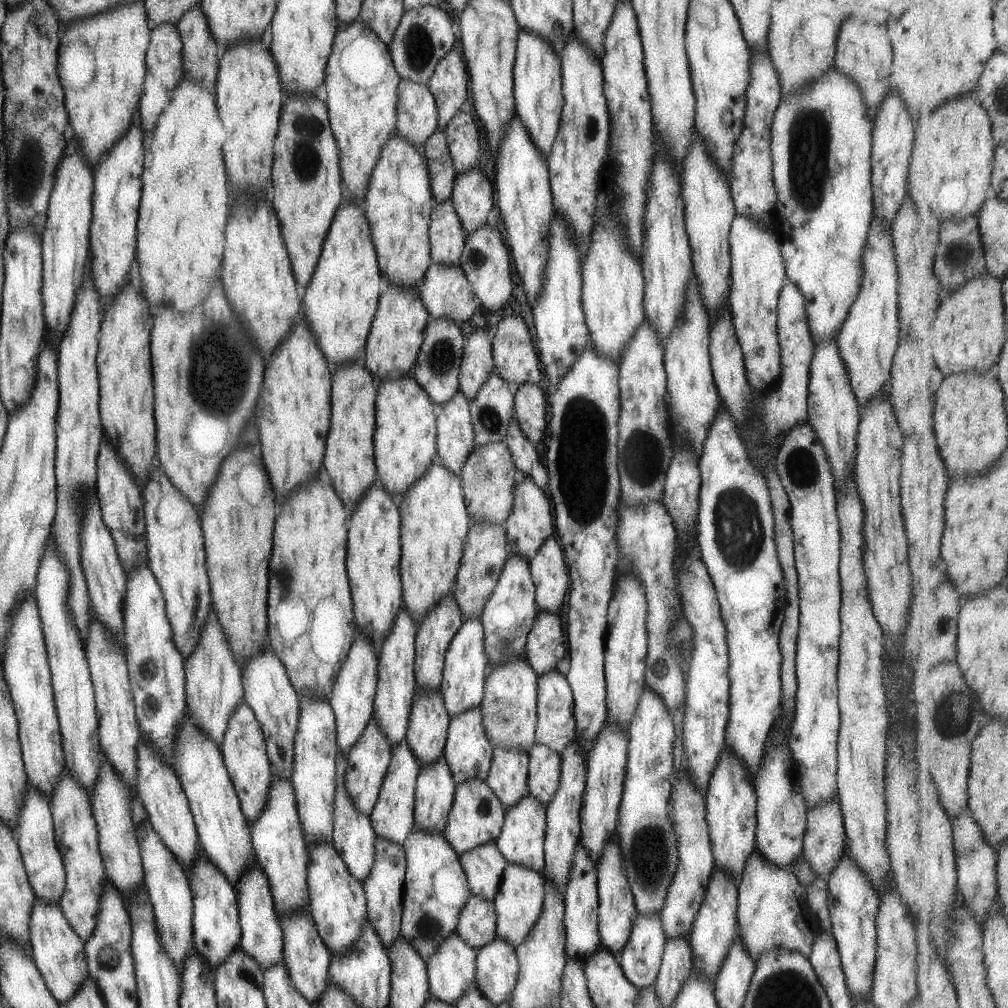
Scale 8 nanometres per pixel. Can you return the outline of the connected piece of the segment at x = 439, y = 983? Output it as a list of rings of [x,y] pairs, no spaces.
[[[457,933],[447,936],[439,946],[437,950],[431,953],[431,956],[427,958],[426,971],[428,980],[428,996],[435,998],[435,1000],[441,1000],[443,1004],[449,1004],[449,1006],[455,1006],[457,1000],[463,996],[463,992],[467,988],[471,988],[471,984],[475,982],[475,958],[478,950],[471,948],[461,936],[457,936]]]

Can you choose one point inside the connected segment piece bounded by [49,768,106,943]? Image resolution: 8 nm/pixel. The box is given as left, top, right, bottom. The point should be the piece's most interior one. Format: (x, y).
(75, 832)

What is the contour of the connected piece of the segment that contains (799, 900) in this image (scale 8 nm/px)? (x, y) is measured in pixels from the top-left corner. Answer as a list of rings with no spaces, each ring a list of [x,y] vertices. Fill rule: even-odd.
[[[753,851],[736,885],[736,931],[743,948],[747,950],[747,956],[751,956],[755,962],[759,956],[763,956],[763,952],[781,947],[789,952],[801,952],[805,958],[809,958],[811,944],[815,935],[819,934],[820,924],[811,914],[806,888],[799,884],[787,867],[767,864],[759,852]]]

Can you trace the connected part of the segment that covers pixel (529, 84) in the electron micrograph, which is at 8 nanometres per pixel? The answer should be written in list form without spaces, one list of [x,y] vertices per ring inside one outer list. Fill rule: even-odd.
[[[517,31],[512,68],[512,91],[514,113],[523,122],[523,128],[527,128],[527,136],[531,136],[535,148],[539,148],[543,156],[551,154],[551,145],[557,134],[563,106],[560,60],[553,52],[549,40],[543,40],[543,36],[535,36],[535,32]]]

